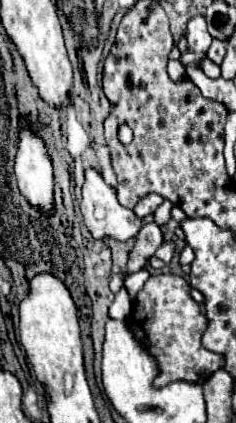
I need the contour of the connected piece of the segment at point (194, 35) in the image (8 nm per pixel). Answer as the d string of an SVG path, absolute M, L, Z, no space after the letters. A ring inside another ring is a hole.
M195 16L195 18L189 20L185 38L187 38L189 46L181 54L181 62L183 62L183 66L191 66L191 64L199 66L201 60L207 56L207 50L209 50L211 42L213 42L211 34L207 32L207 24L205 24L203 16Z

